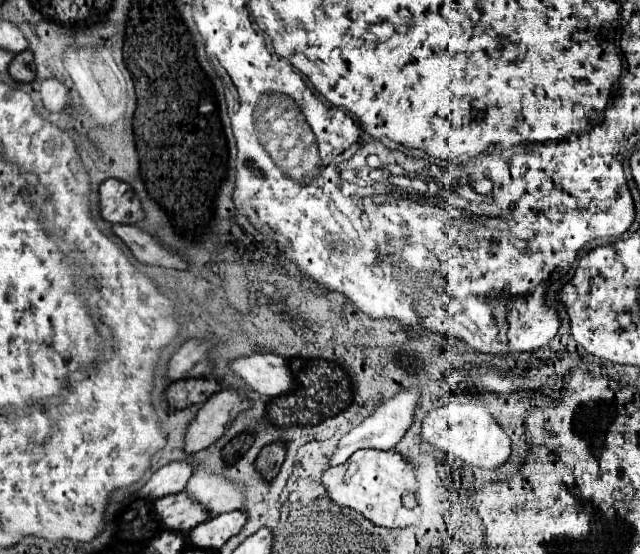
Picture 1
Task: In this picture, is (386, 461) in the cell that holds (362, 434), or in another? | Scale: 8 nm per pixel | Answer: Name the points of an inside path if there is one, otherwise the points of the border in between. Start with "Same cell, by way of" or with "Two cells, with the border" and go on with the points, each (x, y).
Two cells, with the border (342, 464), (345, 464), (346, 460), (349, 460), (350, 456), (358, 450), (390, 451), (394, 449)

